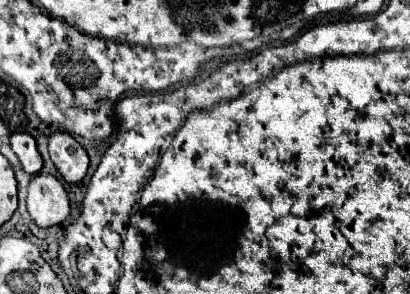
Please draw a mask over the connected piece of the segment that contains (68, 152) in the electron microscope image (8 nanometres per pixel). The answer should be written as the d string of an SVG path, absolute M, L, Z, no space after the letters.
M54 132L50 136L50 158L62 178L70 184L82 182L88 172L88 154L86 150L68 134L68 132Z

